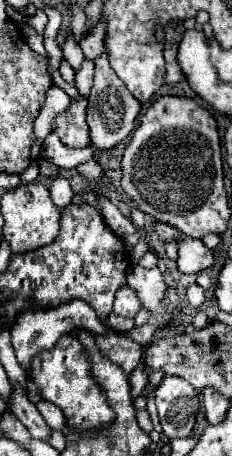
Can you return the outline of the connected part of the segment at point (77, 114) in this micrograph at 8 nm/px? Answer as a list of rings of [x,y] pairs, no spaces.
[[[71,98],[71,104],[65,112],[57,114],[53,118],[53,132],[59,136],[59,140],[71,148],[85,148],[89,146],[89,128],[85,122],[85,108],[87,98]]]

